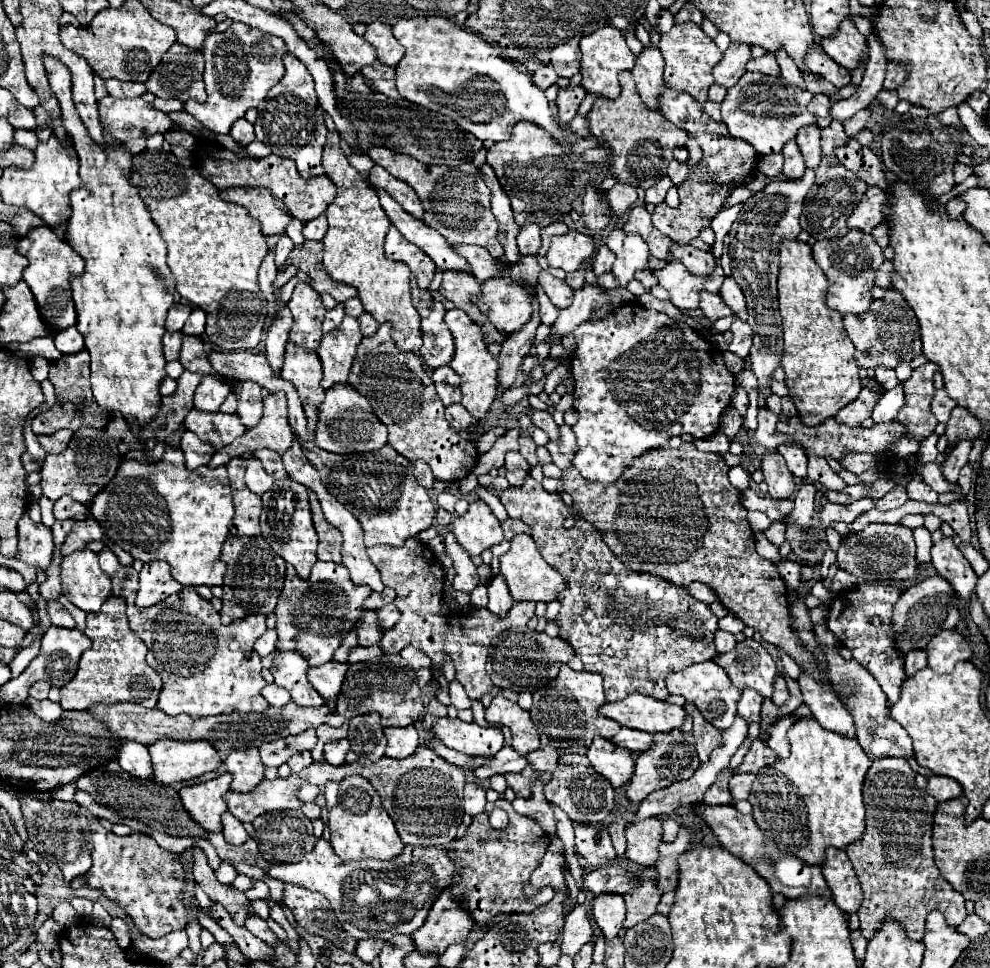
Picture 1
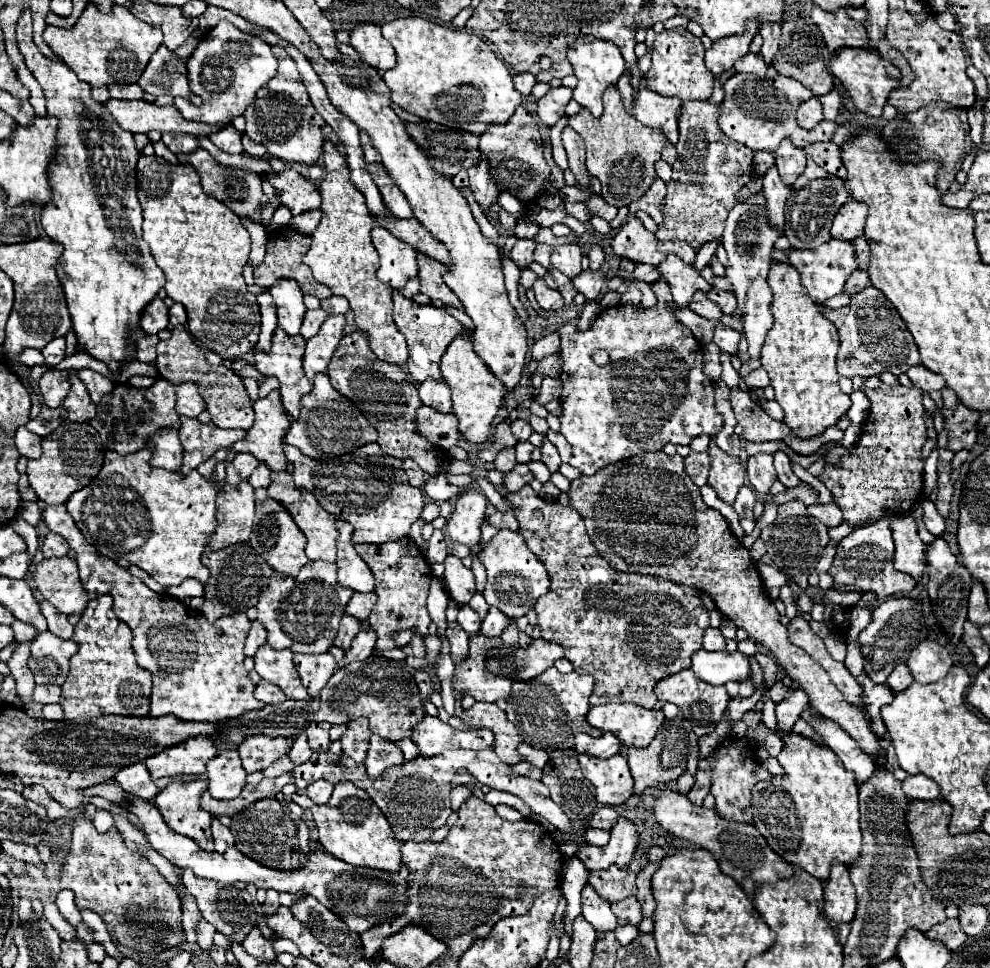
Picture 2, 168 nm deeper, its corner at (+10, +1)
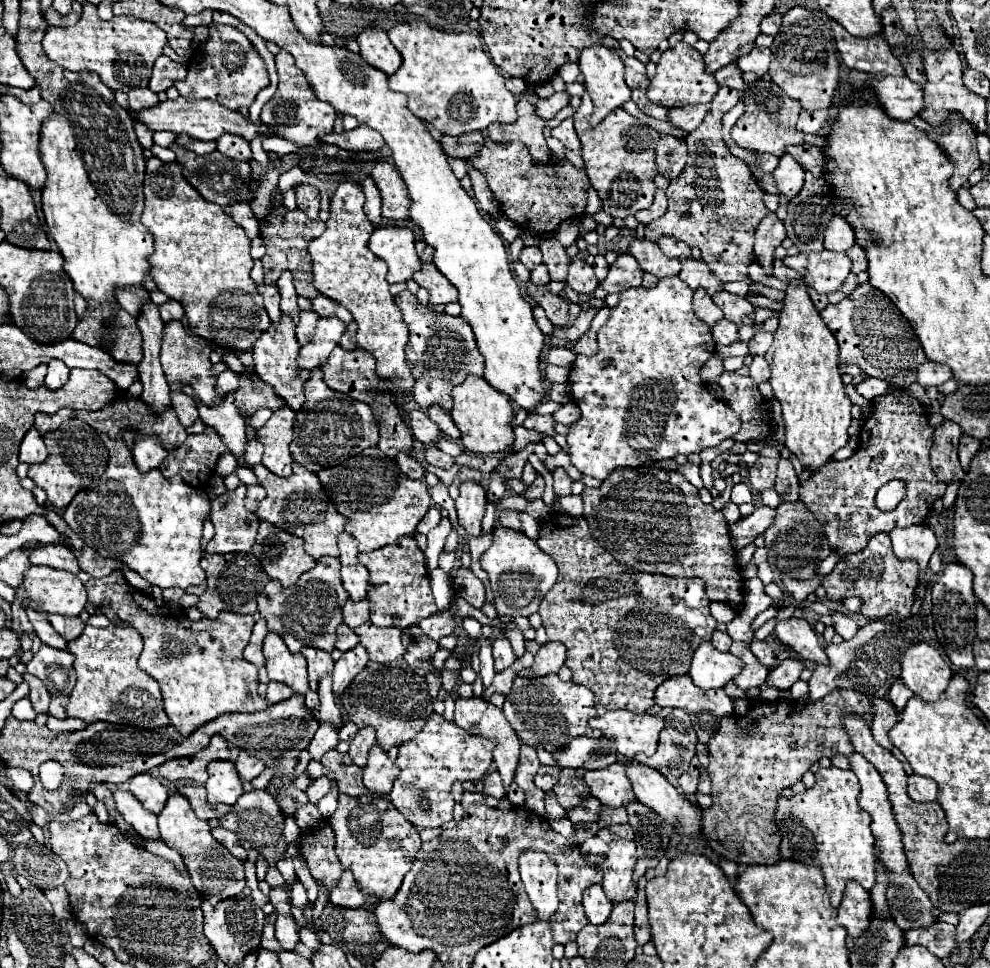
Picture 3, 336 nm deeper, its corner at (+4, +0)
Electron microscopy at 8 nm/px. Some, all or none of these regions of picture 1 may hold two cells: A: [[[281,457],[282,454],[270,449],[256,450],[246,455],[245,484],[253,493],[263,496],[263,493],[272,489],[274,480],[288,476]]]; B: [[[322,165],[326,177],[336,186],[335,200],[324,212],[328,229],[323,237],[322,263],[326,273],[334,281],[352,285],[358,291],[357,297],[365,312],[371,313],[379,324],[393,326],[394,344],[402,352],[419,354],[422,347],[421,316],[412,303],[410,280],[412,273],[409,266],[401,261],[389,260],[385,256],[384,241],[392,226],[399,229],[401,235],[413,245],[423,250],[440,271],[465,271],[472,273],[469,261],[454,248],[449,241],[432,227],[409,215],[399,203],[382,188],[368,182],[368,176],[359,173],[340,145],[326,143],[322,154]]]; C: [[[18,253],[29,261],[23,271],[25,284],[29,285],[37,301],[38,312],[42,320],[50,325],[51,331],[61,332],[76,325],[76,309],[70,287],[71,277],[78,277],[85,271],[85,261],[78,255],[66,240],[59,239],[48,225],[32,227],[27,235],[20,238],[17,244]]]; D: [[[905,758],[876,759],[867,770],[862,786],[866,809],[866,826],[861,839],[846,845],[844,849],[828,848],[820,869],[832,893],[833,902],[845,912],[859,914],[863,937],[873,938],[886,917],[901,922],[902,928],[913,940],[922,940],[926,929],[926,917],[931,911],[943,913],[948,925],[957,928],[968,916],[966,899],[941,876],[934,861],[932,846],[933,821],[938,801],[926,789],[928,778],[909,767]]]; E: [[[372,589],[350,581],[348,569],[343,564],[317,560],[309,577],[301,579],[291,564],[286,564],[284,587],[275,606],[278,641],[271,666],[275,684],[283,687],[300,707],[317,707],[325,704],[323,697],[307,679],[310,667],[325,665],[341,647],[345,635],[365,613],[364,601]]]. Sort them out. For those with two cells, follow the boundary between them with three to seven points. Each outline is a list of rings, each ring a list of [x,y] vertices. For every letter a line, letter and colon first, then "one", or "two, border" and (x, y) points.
A: two, border (251, 455), (256, 458), (262, 468), (274, 479)
B: two, border (371, 184), (378, 193), (380, 207), (392, 225)
C: one
D: two, border (844, 849), (862, 891), (862, 901), (856, 911)
E: two, border (277, 651), (296, 651), (310, 666)

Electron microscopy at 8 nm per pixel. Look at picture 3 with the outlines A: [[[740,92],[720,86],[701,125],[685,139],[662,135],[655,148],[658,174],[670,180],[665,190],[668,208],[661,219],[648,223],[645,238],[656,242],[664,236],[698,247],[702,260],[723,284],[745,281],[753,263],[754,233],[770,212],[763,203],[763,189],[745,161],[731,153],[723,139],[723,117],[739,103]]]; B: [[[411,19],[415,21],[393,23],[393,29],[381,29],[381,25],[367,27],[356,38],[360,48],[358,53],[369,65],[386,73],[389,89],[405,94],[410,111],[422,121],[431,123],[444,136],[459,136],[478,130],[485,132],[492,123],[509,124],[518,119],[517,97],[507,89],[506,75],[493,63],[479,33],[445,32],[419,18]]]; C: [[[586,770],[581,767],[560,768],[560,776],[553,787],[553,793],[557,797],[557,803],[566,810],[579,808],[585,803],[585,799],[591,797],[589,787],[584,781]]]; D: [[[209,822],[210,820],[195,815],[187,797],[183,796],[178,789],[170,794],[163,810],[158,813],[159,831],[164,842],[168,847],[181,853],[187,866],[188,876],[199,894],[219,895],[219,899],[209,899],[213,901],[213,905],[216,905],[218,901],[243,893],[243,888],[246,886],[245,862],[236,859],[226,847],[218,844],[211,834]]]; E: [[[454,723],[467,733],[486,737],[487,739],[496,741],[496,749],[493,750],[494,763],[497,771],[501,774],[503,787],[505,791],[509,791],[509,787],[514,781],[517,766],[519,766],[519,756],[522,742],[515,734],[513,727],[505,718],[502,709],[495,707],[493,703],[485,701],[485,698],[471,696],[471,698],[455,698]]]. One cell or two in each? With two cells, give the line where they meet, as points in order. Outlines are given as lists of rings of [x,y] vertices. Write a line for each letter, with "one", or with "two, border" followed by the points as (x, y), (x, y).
A: two, border (684, 139), (687, 152), (685, 166), (670, 180)
B: two, border (387, 29), (388, 38), (401, 57), (400, 65), (388, 76)
C: one
D: one
E: one

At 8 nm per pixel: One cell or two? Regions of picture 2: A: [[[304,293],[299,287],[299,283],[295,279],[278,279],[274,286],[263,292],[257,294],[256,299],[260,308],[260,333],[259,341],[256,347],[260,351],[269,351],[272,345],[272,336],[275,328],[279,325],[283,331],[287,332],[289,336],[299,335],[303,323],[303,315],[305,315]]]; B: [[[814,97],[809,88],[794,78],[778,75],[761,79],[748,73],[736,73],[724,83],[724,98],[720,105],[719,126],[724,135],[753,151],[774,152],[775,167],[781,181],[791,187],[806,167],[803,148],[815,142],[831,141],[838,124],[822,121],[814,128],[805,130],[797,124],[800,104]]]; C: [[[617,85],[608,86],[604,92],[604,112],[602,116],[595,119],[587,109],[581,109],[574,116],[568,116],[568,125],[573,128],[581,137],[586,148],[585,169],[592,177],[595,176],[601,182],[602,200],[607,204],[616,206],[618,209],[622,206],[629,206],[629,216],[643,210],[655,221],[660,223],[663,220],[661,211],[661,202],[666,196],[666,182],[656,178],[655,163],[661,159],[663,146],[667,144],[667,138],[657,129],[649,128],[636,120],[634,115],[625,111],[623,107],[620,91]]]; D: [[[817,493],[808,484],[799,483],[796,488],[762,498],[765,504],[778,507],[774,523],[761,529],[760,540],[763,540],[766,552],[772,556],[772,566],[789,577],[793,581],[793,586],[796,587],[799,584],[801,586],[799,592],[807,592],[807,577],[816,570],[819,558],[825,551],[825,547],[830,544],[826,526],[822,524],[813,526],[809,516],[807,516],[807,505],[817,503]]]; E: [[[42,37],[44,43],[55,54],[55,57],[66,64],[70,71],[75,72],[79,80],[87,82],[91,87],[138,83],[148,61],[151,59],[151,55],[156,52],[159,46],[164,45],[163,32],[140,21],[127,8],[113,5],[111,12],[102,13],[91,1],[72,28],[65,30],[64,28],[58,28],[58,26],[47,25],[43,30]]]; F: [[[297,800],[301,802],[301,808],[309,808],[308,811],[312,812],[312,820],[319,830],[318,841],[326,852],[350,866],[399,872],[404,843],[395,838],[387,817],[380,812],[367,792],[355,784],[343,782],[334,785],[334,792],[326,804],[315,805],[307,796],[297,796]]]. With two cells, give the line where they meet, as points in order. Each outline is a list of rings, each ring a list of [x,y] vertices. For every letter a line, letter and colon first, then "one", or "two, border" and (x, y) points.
A: two, border (268, 291), (275, 306), (278, 324)
B: two, border (801, 149), (787, 137), (778, 144), (774, 152)
C: two, border (656, 178), (636, 200), (628, 205)
D: two, border (806, 505), (799, 499), (793, 499), (778, 506)
E: one
F: one

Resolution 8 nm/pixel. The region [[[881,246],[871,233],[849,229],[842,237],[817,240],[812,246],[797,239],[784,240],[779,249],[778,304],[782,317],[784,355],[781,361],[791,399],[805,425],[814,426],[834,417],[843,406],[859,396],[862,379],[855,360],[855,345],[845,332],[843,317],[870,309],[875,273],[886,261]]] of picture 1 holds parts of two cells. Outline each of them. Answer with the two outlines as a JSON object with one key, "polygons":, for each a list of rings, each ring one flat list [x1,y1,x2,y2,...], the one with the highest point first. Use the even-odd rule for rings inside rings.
{"polygons":[[[849,229,848,233,842,237,817,240,812,246,813,258,828,279,829,288,827,290,826,302,831,310,838,311,841,315,856,315,865,313,867,309,870,309,873,302,873,295,871,293,876,287,875,273,886,261,885,257,883,257,883,250,871,233,861,232,861,229]],[[784,240,779,249,778,304,782,317,784,355,781,361,791,399,805,425,834,417,859,396,862,379,855,360,855,345,845,332,843,317,827,305,829,282,814,261,811,245]]]}

